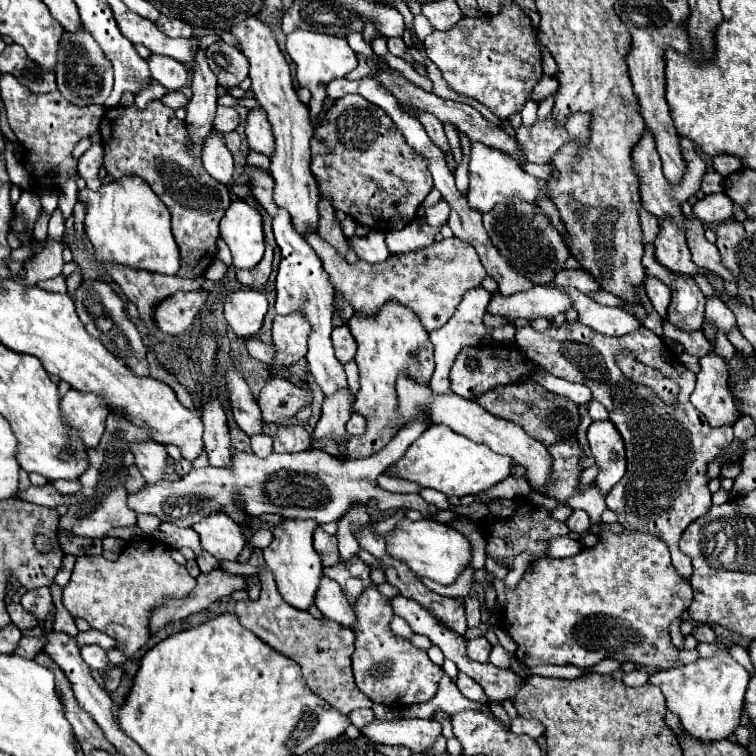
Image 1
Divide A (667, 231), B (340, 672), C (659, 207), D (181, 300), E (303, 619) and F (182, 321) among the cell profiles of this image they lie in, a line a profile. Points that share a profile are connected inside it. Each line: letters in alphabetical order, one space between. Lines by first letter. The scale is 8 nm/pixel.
A
B E
C
D F

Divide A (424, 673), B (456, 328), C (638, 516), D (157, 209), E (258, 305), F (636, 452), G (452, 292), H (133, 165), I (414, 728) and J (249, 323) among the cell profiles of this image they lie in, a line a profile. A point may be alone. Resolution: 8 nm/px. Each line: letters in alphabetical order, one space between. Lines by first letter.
A
B
C F
D
E J
G
H
I

